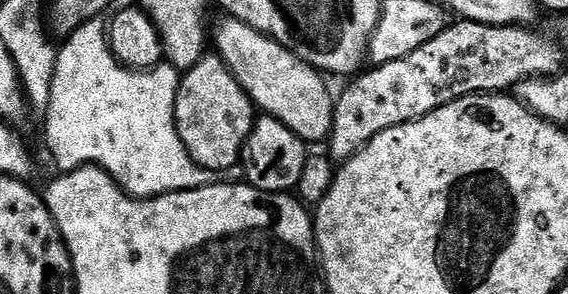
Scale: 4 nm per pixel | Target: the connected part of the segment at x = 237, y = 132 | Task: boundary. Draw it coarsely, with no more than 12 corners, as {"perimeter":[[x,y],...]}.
{"perimeter":[[217,53],[179,81],[175,128],[197,165],[240,162],[257,108]]}

